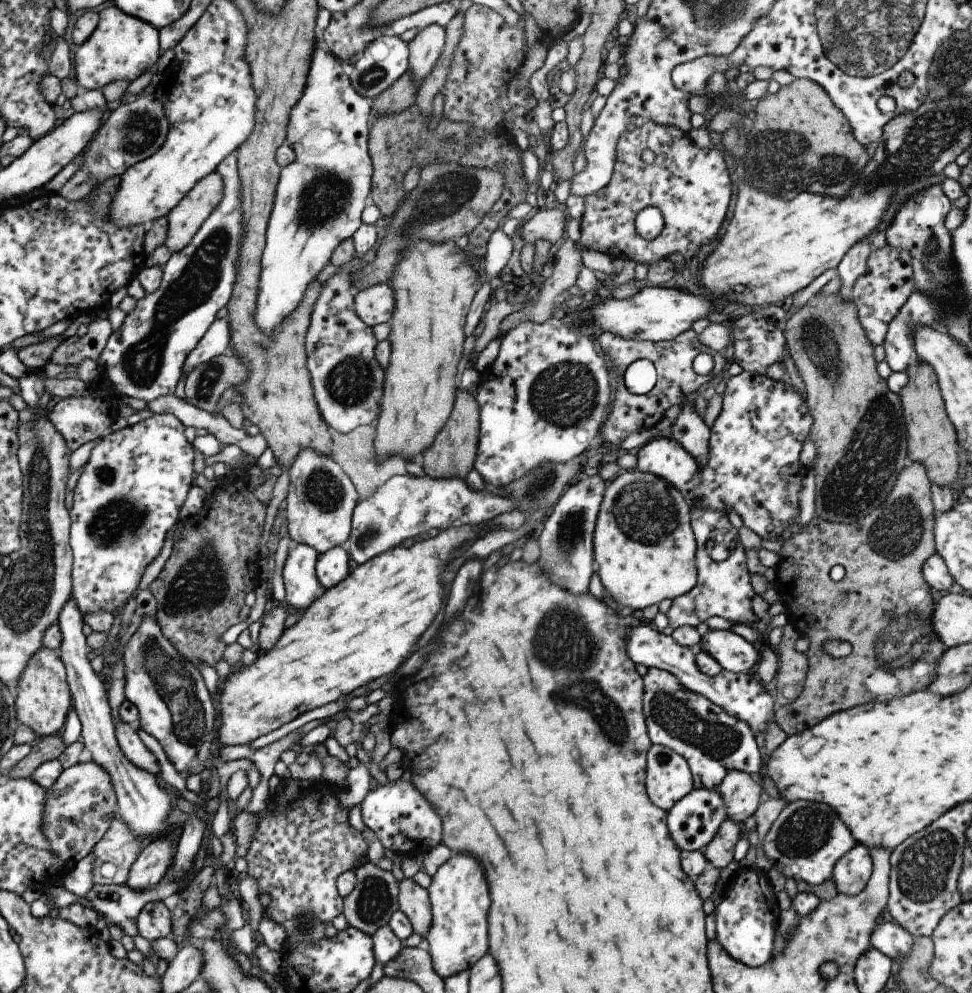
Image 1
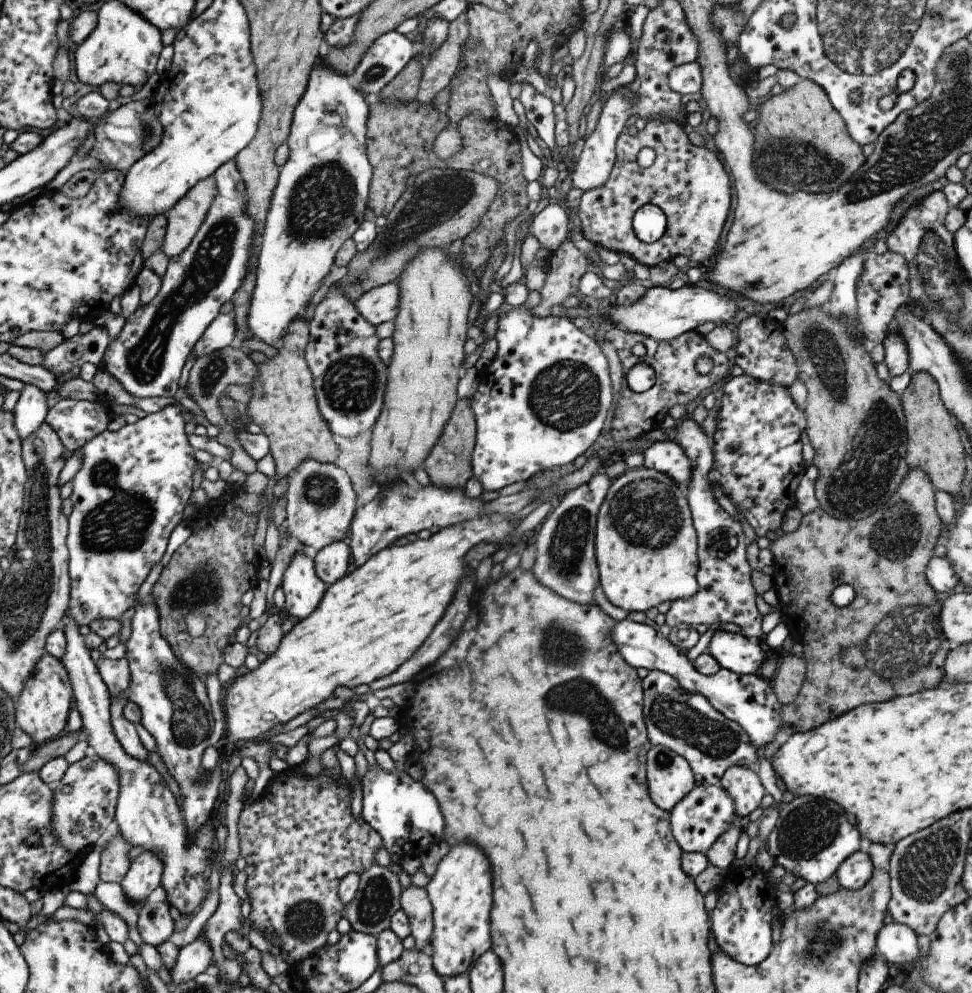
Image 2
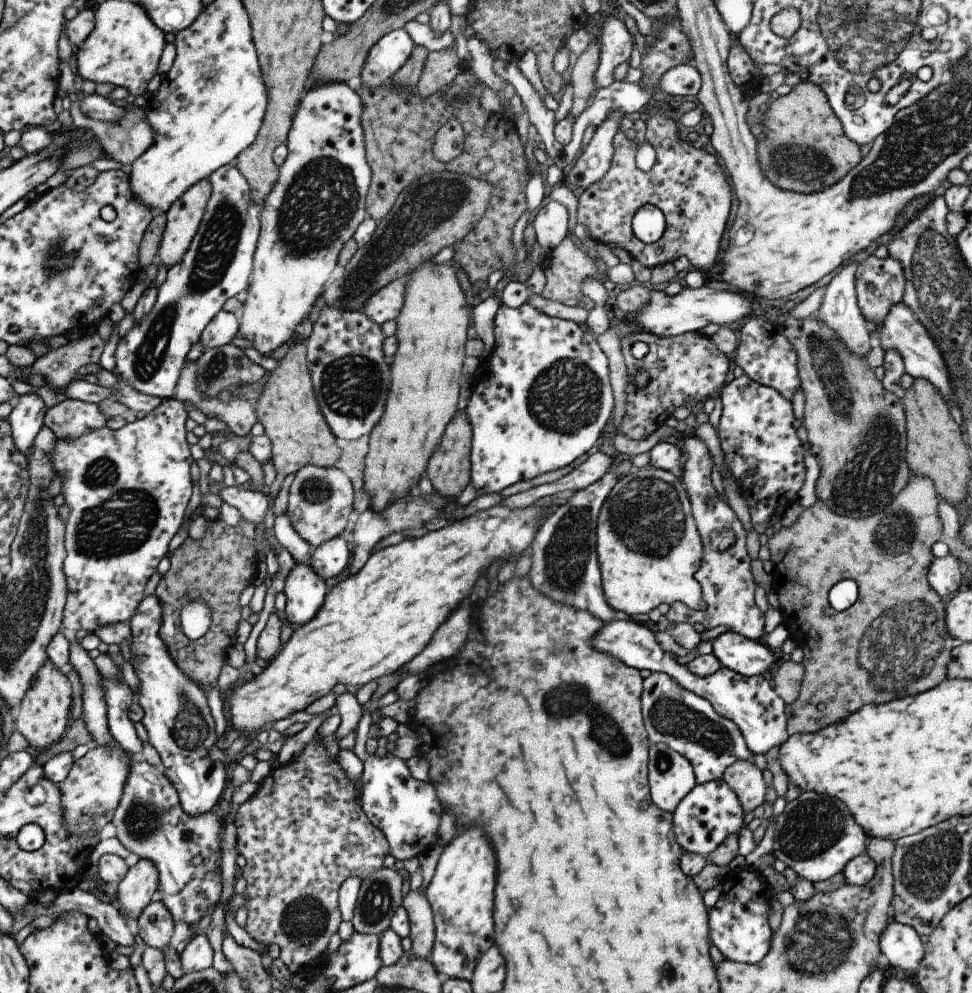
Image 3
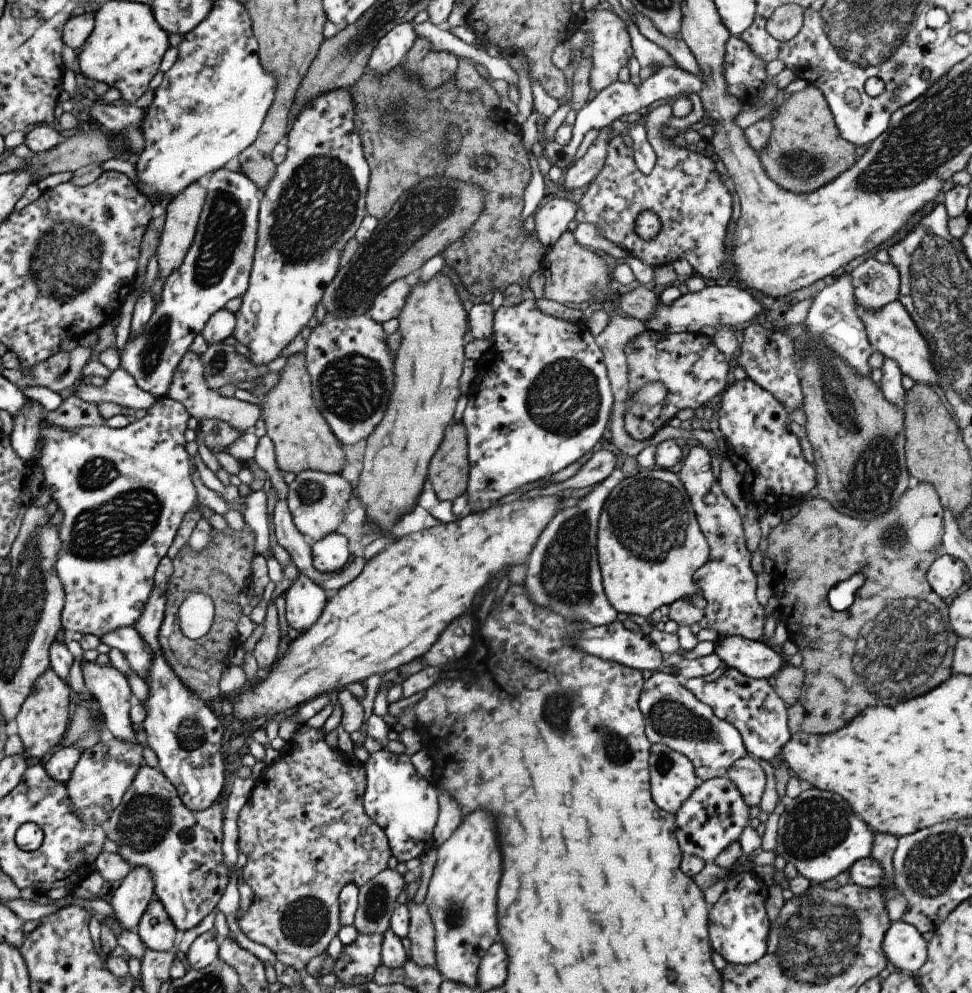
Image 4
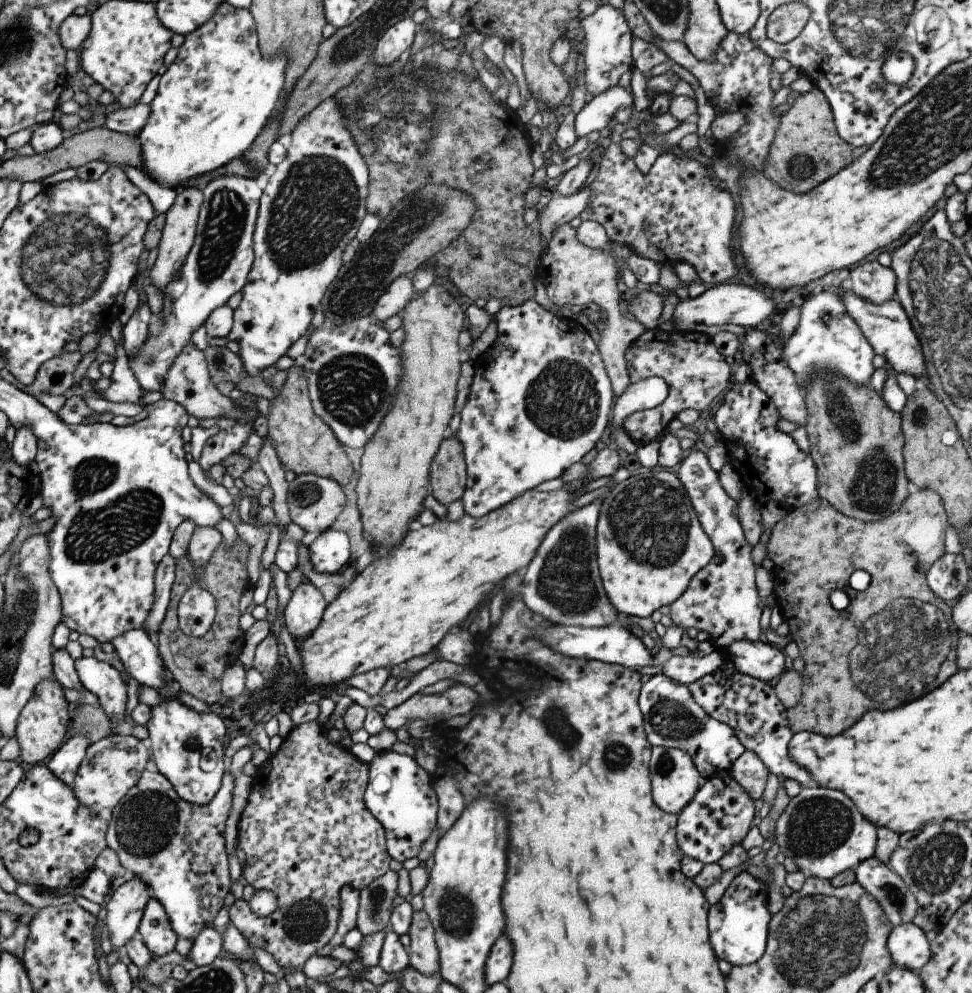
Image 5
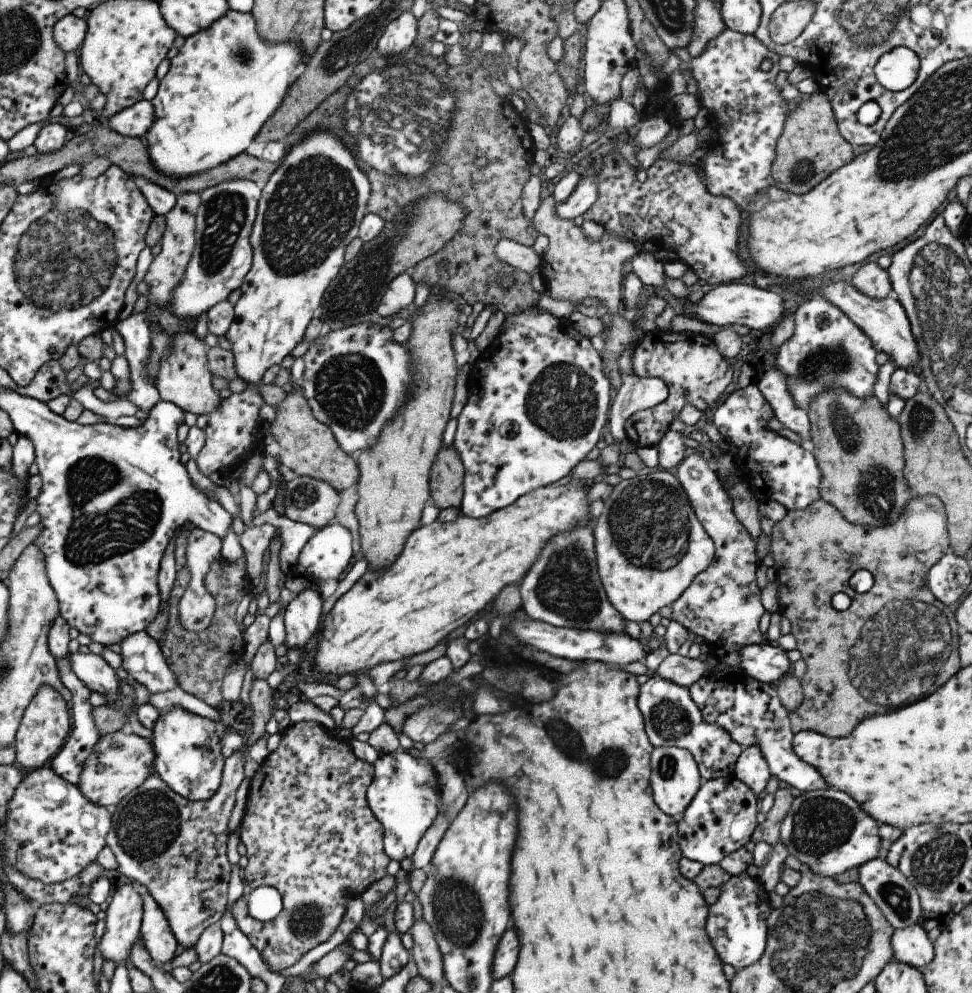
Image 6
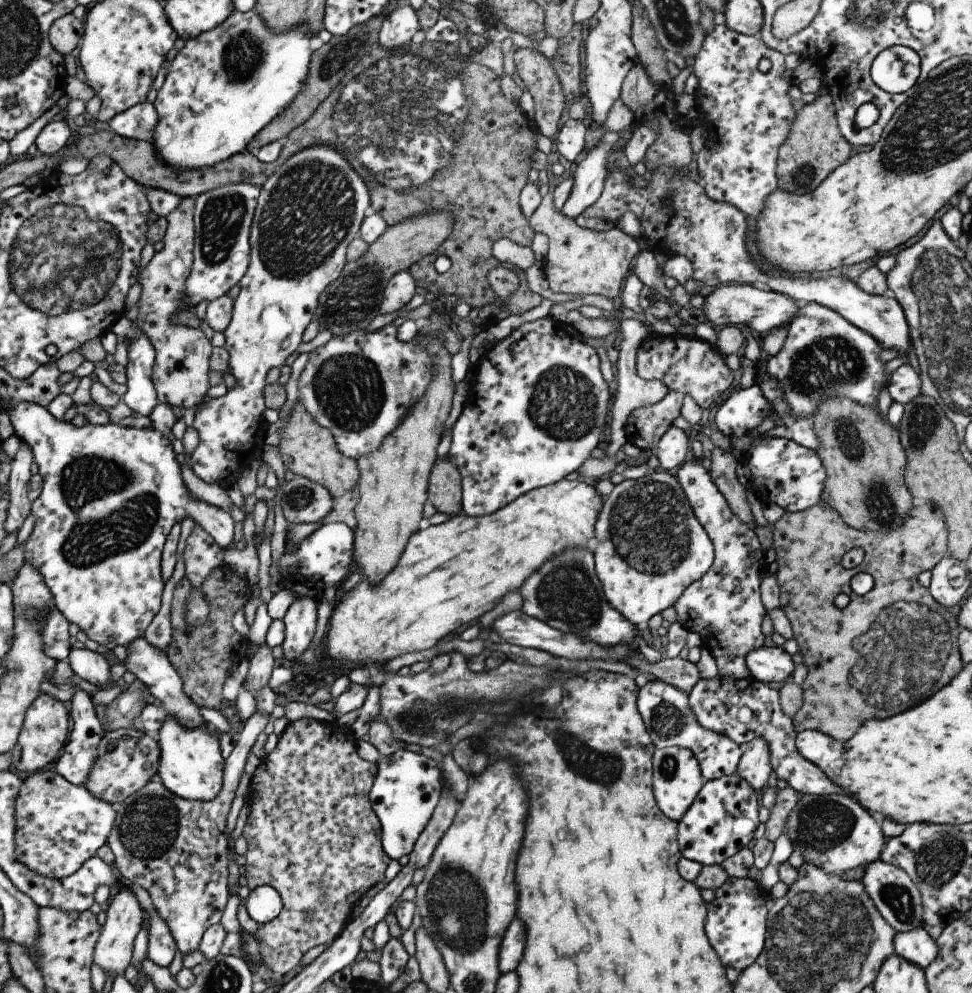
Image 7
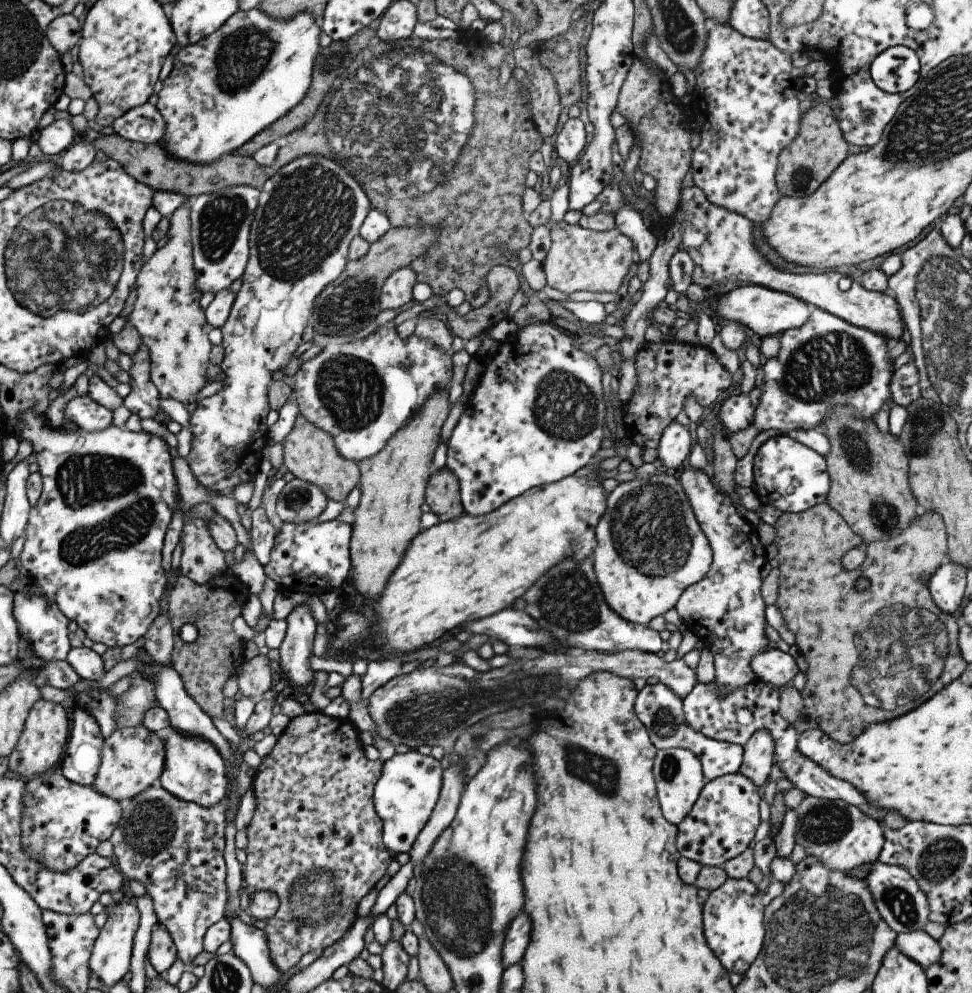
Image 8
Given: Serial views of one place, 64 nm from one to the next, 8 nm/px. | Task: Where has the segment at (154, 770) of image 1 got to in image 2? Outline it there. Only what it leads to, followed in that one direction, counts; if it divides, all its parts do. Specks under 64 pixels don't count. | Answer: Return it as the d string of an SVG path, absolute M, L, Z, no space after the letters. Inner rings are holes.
M124 692L121 698L111 700L110 712L111 712L111 723L113 731L115 732L118 742L122 745L122 748L132 758L136 760L150 764L147 761L148 751L144 747L144 744L140 741L138 734L136 733L135 724L132 724L124 715L123 708L128 702L126 692Z

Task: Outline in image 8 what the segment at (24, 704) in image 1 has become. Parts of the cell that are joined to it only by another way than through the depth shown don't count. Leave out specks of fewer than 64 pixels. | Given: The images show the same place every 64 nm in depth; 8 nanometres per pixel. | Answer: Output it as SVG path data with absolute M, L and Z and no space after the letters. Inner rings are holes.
M44 698L38 700L28 714L24 731L14 752L7 756L8 770L16 772L30 781L52 768L58 768L68 744L68 723L68 716L61 704L48 702Z

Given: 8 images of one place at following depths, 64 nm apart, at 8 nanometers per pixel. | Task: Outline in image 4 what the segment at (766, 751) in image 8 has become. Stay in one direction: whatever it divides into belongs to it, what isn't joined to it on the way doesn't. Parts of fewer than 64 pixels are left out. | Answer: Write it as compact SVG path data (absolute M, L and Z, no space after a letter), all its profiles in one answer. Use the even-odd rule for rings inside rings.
M753 756L738 759L726 774L753 811L756 811L761 804L762 793L766 786L766 775L758 761Z

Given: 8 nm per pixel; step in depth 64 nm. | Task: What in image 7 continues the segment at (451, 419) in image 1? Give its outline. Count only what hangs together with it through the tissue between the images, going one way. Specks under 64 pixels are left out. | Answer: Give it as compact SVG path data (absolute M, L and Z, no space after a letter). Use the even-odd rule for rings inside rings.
M447 457L437 458L431 470L428 485L430 504L437 512L450 514L451 518L461 510L461 472Z

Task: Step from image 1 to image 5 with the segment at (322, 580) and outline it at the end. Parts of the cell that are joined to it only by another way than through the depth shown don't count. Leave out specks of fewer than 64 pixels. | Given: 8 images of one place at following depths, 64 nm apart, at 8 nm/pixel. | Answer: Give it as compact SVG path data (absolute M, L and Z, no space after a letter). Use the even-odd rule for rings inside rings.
M330 528L307 546L312 566L321 573L338 576L351 561L349 536L340 530Z

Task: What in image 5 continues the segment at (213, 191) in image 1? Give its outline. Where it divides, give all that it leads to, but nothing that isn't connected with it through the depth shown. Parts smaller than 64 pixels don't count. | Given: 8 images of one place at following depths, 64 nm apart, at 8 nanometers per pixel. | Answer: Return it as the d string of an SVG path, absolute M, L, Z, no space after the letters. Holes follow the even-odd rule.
M196 185L184 186L177 190L174 204L168 212L165 212L165 225L159 240L158 256L152 270L148 273L149 280L152 280L152 284L160 288L162 292L167 284L171 283L171 280L179 274L186 257L189 255L195 241L197 220L203 200L203 190L200 190Z

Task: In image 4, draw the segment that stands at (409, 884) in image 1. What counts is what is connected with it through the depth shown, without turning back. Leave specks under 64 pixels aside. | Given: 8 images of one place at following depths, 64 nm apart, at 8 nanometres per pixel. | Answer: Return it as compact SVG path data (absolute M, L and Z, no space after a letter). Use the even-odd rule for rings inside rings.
M406 902L410 911L409 933L411 946L408 958L418 966L435 967L435 928L426 903Z

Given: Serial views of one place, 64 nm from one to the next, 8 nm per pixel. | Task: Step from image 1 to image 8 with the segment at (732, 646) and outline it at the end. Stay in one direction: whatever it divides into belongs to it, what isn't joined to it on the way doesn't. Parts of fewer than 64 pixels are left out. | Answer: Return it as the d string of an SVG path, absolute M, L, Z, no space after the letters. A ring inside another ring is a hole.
M774 645L756 654L751 666L759 680L778 690L792 685L792 680L800 672L796 660L790 654L781 652Z

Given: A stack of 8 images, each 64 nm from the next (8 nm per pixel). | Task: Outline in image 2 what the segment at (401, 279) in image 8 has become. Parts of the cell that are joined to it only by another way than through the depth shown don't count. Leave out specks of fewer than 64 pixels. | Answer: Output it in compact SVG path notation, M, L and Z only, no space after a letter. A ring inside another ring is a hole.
M386 283L379 287L374 287L355 302L356 310L372 326L378 326L382 322L394 320L398 314L400 302L400 289L394 283Z

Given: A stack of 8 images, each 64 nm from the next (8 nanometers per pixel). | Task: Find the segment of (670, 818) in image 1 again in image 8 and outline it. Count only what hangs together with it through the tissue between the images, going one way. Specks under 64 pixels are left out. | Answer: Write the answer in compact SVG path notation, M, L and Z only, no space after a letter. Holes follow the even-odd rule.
M740 772L728 774L707 782L688 816L676 827L675 844L680 856L698 862L701 866L723 868L724 864L728 863L728 860L736 858L738 854L749 848L761 823L759 804L762 796L760 796L758 790L759 787Z

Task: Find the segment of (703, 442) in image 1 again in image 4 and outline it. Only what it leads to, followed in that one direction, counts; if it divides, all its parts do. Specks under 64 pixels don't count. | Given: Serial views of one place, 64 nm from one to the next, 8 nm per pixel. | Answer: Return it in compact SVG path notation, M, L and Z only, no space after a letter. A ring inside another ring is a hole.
M696 445L688 450L688 456L682 464L678 474L684 483L688 496L691 498L693 509L701 528L710 547L709 559L695 572L694 582L701 590L701 596L694 601L689 599L678 599L669 607L669 620L674 620L680 625L692 626L700 624L701 628L713 628L718 630L719 637L730 635L740 635L751 641L760 641L763 634L765 622L764 607L756 600L757 574L751 567L751 552L748 550L745 541L743 520L738 509L733 506L732 501L724 494L718 480L714 479L710 469L712 457L707 448Z

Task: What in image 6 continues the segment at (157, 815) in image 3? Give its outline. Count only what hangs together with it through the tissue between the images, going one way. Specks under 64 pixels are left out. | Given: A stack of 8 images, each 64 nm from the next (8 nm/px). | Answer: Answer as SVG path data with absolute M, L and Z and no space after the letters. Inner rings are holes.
M247 729L247 732L244 734L243 738L244 738L244 742L243 742L243 746L241 747L241 749L239 751L234 752L230 757L228 757L227 759L225 759L225 765L223 768L223 775L221 778L221 785L219 786L219 789L216 791L216 794L208 800L205 801L191 801L188 800L187 798L184 798L183 796L180 796L176 791L173 791L172 788L170 788L168 786L168 784L166 784L166 782L164 782L164 780L162 780L162 778L160 778L160 775L154 773L150 773L147 776L147 779L144 780L144 782L138 787L135 788L134 791L130 792L130 794L126 795L117 805L116 808L114 808L114 813L111 815L111 819L112 819L112 828L108 831L108 834L106 835L105 841L106 844L110 847L110 850L112 850L112 852L114 853L114 856L116 857L116 860L118 861L118 870L121 874L121 879L125 880L125 881L130 881L130 882L134 882L134 884L137 884L138 886L141 887L141 889L146 889L151 895L152 898L154 898L154 900L160 905L160 908L164 911L164 914L166 915L166 918L169 920L170 923L170 928L172 929L172 932L174 933L174 936L176 937L176 940L178 942L178 944L182 944L184 946L186 946L186 948L190 948L193 947L196 944L196 941L198 940L198 937L202 934L202 932L204 932L205 928L208 928L209 926L212 926L214 923L218 923L219 920L222 918L223 916L223 912L226 908L226 906L228 906L228 900L226 899L226 896L228 896L228 882L230 882L230 872L231 872L231 868L230 868L230 862L228 861L228 857L226 856L226 842L228 840L229 837L229 828L228 828L228 821L231 815L231 812L233 811L233 808L235 806L236 803L236 793L238 790L238 787L240 786L240 783L242 782L242 779L246 776L245 772L244 772L244 762L246 759L243 758L243 748L245 746L245 741L246 738L248 737L248 735L250 734L250 729Z

